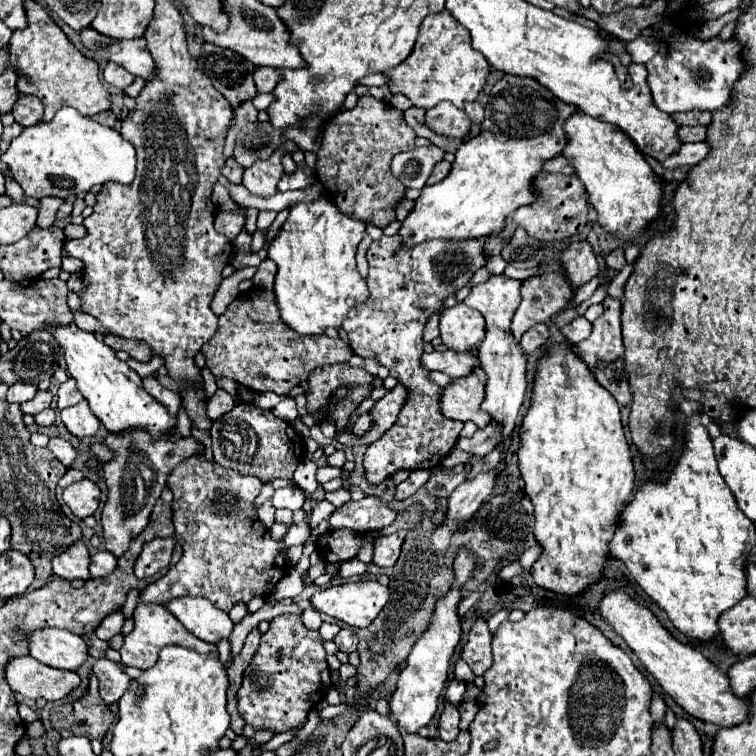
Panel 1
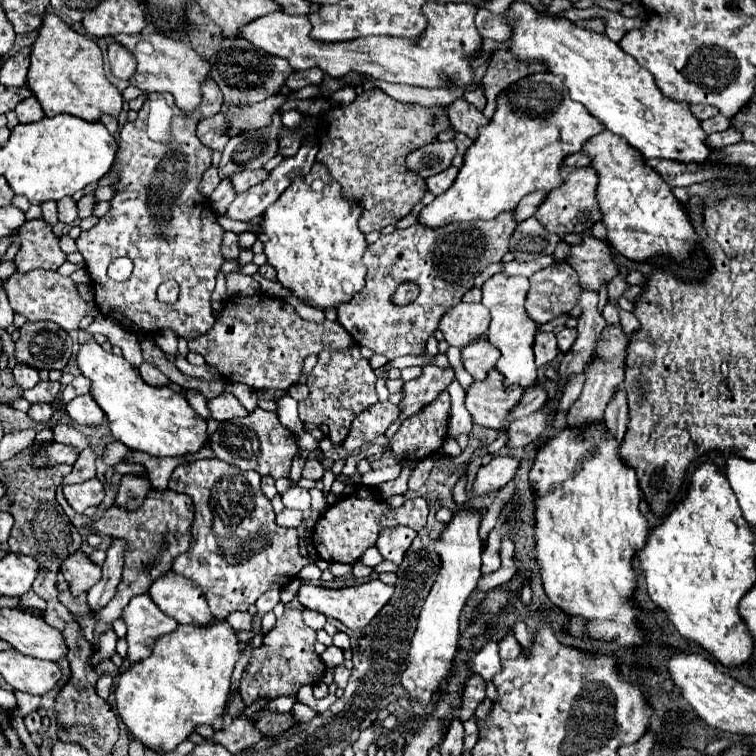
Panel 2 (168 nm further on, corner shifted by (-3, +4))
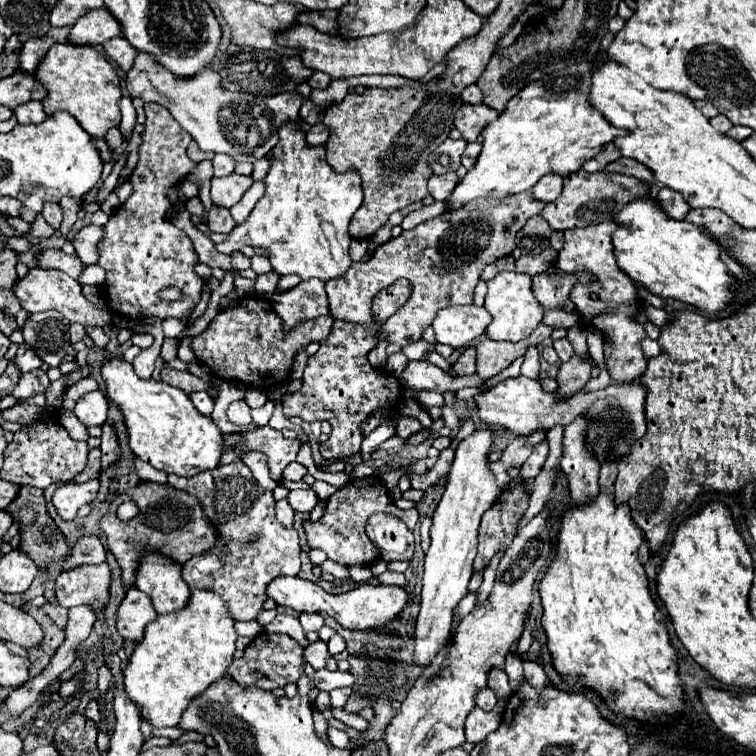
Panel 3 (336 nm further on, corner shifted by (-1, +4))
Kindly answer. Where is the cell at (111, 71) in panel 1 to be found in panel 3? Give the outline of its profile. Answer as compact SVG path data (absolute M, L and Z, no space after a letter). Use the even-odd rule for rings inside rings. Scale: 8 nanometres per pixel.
M113 37L105 41L103 47L105 47L105 53L119 65L121 71L129 71L133 67L133 59L137 51L131 47L131 43L125 37Z

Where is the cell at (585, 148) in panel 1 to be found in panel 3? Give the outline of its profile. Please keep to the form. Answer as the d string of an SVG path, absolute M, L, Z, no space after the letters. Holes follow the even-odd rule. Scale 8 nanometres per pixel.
M647 195L645 199L635 199L629 201L615 217L617 231L613 233L613 247L615 247L615 257L619 267L639 285L649 289L651 293L659 297L671 297L685 301L689 305L699 307L705 313L717 313L725 309L725 305L731 301L733 291L731 291L731 275L725 267L725 263L719 257L719 249L715 247L713 241L709 241L697 225L687 223L687 221L677 221L671 219L663 207L659 205L657 199Z

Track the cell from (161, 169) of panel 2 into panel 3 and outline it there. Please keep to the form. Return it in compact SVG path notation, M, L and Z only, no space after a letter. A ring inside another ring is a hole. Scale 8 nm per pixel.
M145 103L145 131L141 133L139 145L139 163L131 173L129 181L133 185L131 197L109 217L105 223L103 239L97 245L99 261L97 265L107 271L107 285L103 289L103 297L113 315L123 317L127 321L139 319L167 319L175 317L185 321L193 307L201 301L201 293L205 281L195 273L195 265L199 257L193 249L193 241L185 231L173 225L171 209L173 201L167 191L175 189L185 177L197 167L187 155L187 139L185 145L179 145L179 133L175 139L169 135L169 111L157 103ZM175 285L181 289L181 299L173 303L165 303L157 297L163 287Z

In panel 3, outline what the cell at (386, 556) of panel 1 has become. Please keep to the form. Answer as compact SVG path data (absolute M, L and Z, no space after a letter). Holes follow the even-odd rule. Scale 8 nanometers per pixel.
M377 513L367 523L367 535L385 561L409 561L413 557L413 533L407 525L387 513Z

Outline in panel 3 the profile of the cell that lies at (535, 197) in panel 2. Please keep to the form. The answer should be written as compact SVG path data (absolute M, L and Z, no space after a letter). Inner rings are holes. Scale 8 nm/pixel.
M545 175L537 185L531 187L531 193L533 193L533 197L537 201L549 203L561 193L561 187L563 187L563 177L559 177L559 175Z

